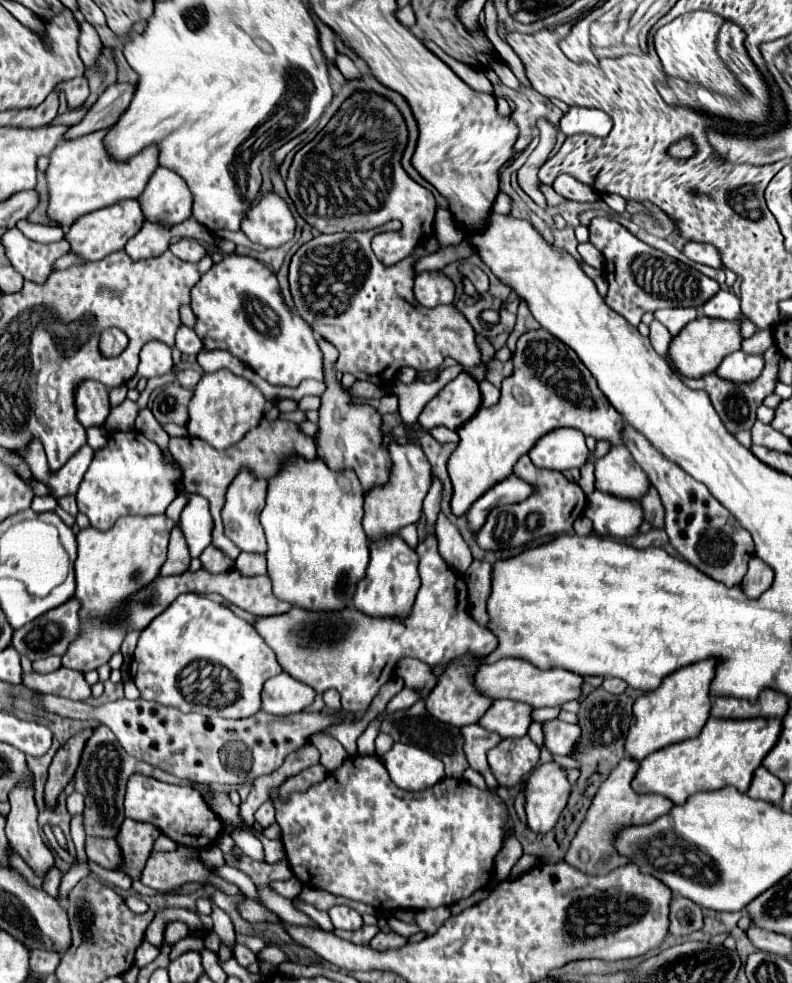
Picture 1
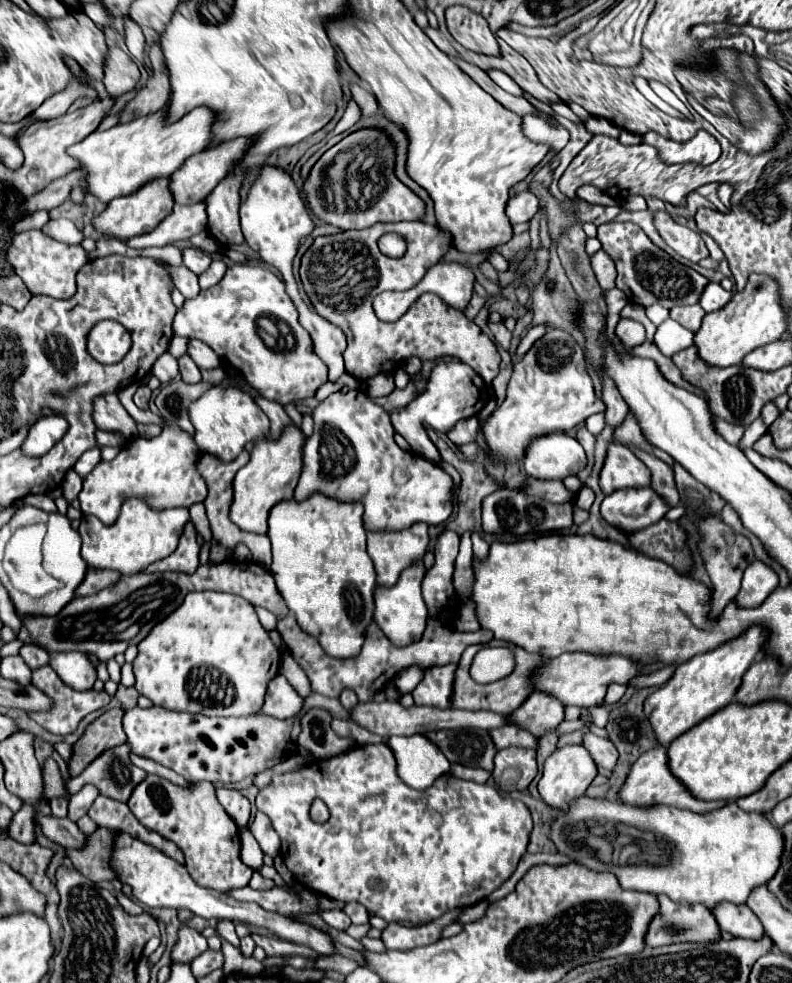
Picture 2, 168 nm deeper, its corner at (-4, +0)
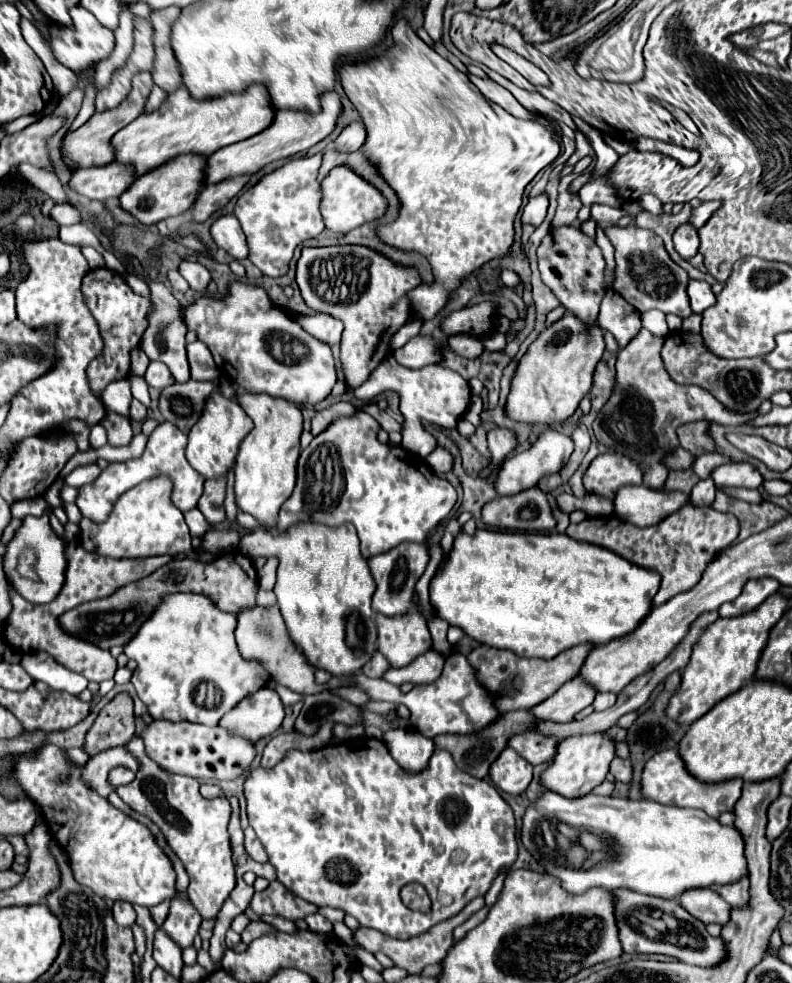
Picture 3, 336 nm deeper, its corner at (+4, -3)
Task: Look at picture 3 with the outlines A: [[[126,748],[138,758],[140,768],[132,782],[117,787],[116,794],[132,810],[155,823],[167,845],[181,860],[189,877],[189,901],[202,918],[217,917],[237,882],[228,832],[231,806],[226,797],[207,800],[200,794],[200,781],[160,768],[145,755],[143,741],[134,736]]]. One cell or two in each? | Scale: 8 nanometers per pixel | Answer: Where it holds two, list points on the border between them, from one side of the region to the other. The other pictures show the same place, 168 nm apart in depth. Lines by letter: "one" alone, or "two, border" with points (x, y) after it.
A: one

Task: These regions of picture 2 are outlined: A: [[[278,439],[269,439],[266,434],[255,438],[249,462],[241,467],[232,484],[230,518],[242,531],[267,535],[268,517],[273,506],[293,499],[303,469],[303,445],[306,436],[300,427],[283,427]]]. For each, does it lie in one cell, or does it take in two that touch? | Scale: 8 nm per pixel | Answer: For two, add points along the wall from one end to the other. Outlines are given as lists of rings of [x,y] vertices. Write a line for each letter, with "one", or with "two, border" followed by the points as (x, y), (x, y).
A: one

